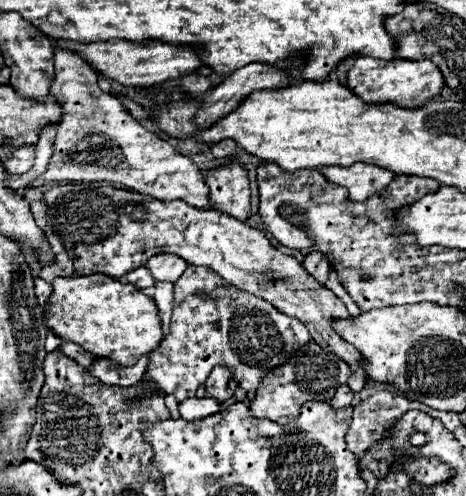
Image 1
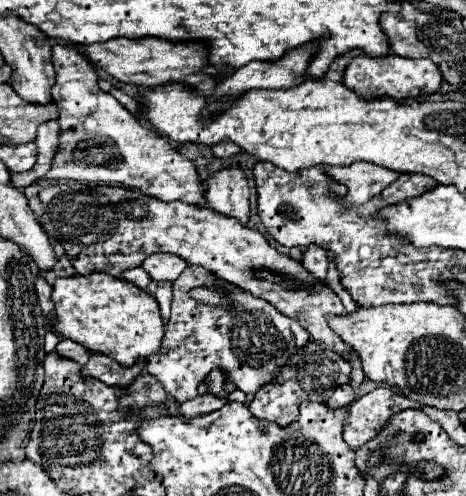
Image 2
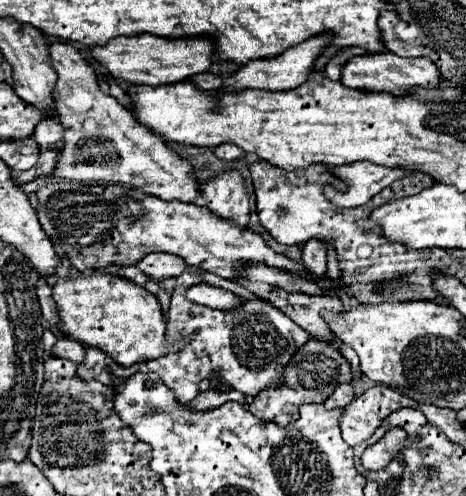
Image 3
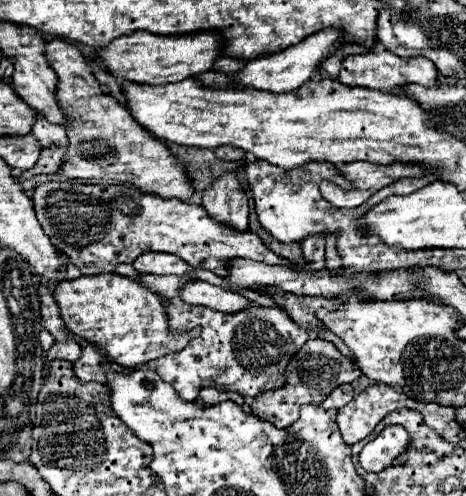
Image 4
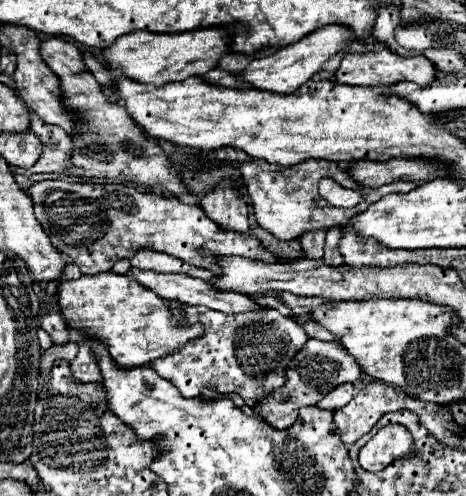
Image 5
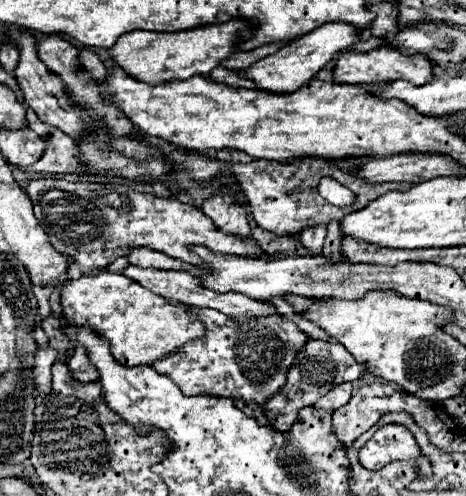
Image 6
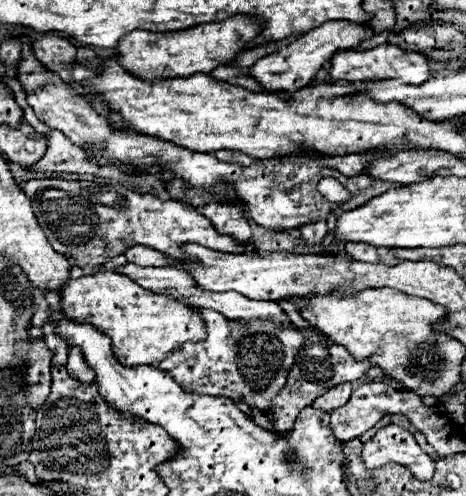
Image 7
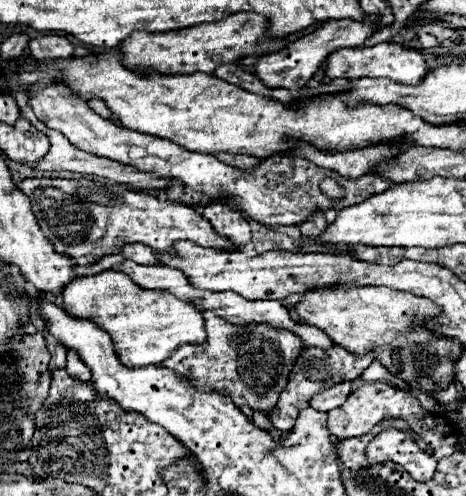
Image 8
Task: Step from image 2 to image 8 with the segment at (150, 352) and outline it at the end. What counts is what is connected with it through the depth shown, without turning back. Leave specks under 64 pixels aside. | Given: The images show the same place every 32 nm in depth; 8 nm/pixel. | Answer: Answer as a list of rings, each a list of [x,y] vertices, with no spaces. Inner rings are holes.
[[[116,270],[74,278],[62,292],[62,306],[70,316],[92,320],[104,328],[114,340],[120,362],[128,368],[162,364],[178,346],[206,342],[204,316],[192,302],[184,302],[172,292],[140,288],[128,274]]]

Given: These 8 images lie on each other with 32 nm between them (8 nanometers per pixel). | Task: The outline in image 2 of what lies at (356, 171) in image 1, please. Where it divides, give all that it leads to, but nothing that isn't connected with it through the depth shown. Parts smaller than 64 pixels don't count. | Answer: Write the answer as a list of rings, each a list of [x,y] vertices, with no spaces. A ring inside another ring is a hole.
[[[356,162],[350,166],[328,166],[324,170],[328,170],[334,180],[346,184],[348,194],[340,196],[338,200],[342,206],[358,206],[368,202],[400,176],[400,172],[368,162]]]

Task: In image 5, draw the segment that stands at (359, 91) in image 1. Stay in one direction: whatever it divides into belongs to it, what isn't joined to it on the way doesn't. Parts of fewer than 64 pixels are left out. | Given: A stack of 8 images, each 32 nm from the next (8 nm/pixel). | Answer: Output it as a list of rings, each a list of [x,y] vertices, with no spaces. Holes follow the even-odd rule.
[[[382,48],[380,52],[372,50],[366,54],[344,54],[340,68],[336,72],[336,80],[340,84],[352,84],[352,86],[354,84],[356,86],[390,86],[390,84],[396,84],[402,80],[416,82],[418,86],[424,86],[424,84],[432,84],[434,74],[436,74],[434,64],[428,58],[424,58],[422,54],[406,58],[406,56],[392,52],[390,48]]]

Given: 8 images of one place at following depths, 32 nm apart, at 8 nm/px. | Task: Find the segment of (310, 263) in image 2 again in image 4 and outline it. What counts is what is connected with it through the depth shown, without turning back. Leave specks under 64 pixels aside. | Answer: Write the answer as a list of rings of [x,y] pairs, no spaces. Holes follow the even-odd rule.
[[[312,234],[302,240],[304,260],[312,260],[314,268],[324,268],[324,234]]]

